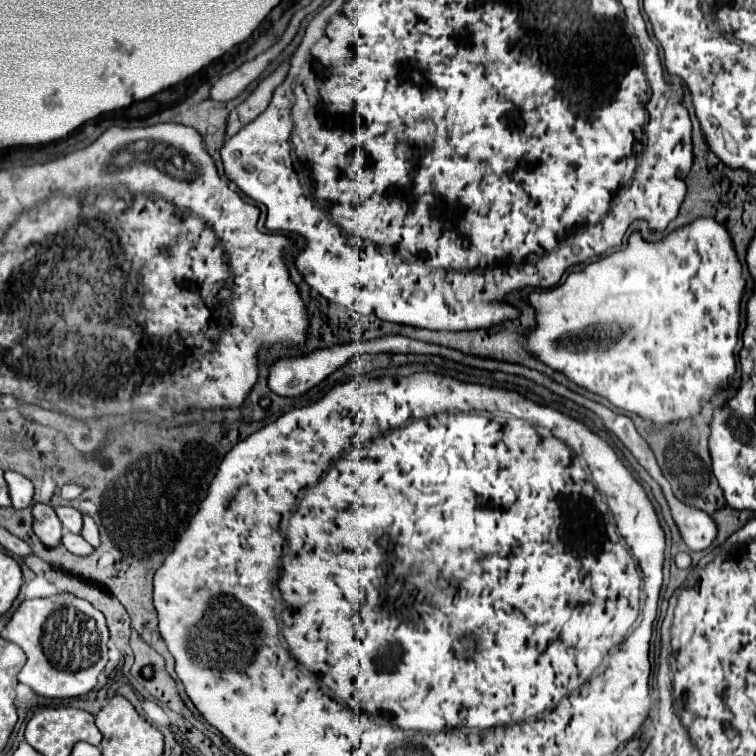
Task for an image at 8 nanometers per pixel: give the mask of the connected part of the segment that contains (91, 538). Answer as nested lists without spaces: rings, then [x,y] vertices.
[[[84,516],[84,528],[82,528],[82,536],[86,542],[90,542],[94,548],[100,546],[100,534],[98,534],[98,526],[94,524],[94,520],[90,516]]]

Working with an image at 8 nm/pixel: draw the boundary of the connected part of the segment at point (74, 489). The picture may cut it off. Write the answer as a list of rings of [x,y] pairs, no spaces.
[[[66,482],[60,490],[62,490],[62,498],[74,500],[74,498],[78,498],[78,496],[84,492],[84,486],[80,486],[80,484],[76,484],[76,482]]]

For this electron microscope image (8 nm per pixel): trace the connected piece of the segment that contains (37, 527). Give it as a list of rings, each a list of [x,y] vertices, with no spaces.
[[[34,504],[34,534],[48,546],[60,546],[62,542],[62,522],[58,520],[52,506],[46,504]]]

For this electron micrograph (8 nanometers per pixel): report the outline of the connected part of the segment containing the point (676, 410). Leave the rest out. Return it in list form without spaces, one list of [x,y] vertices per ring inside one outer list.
[[[698,218],[692,224],[674,230],[672,234],[664,236],[660,242],[654,242],[654,244],[644,242],[640,238],[640,234],[634,232],[628,240],[628,246],[622,252],[612,252],[612,254],[604,256],[602,260],[590,262],[580,272],[570,272],[566,282],[556,286],[556,288],[530,294],[528,300],[536,308],[536,328],[534,328],[534,332],[530,332],[530,340],[528,340],[530,348],[528,350],[538,360],[548,364],[550,368],[556,368],[556,371],[562,372],[570,381],[576,382],[578,386],[588,388],[590,392],[596,392],[596,394],[608,398],[612,406],[622,408],[626,412],[636,412],[638,416],[652,420],[654,424],[666,424],[666,422],[672,422],[672,420],[678,420],[678,418],[694,418],[700,412],[700,402],[708,400],[712,396],[712,392],[718,386],[726,384],[728,378],[736,372],[734,346],[738,342],[740,298],[744,294],[744,284],[746,284],[746,280],[742,278],[742,266],[736,258],[730,234],[716,220]]]

